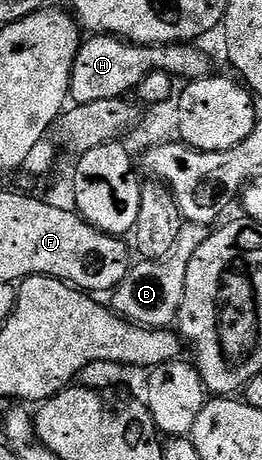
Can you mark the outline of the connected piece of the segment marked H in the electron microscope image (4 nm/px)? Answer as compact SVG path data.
M92 34L81 43L74 58L74 70L70 78L70 96L76 104L98 102L99 100L118 100L127 97L154 70L169 72L181 81L200 80L213 71L214 64L207 53L191 43L153 46L133 44L119 36Z

